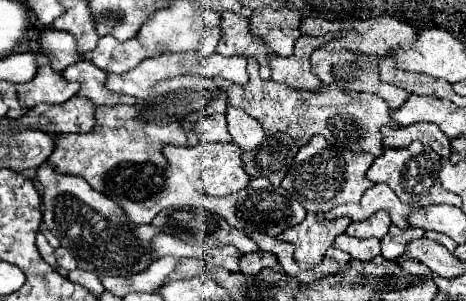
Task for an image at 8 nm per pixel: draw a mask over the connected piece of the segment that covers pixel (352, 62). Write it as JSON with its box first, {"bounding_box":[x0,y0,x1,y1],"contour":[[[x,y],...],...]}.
{"bounding_box":[312,50,410,110],"contour":[[[314,50],[312,54],[312,70],[316,70],[316,76],[322,80],[322,84],[336,84],[338,88],[348,88],[348,90],[356,90],[356,92],[370,92],[380,96],[382,100],[386,100],[390,104],[392,110],[400,110],[400,106],[404,106],[404,102],[408,100],[410,92],[396,88],[392,84],[380,82],[380,72],[378,72],[378,58],[372,54],[362,54],[362,52],[352,52],[352,50]]]}

